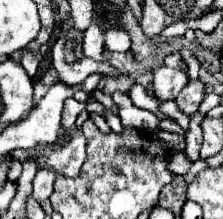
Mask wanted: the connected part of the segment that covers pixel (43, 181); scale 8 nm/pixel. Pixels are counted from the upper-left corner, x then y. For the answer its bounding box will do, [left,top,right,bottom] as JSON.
[32,169,56,203]

